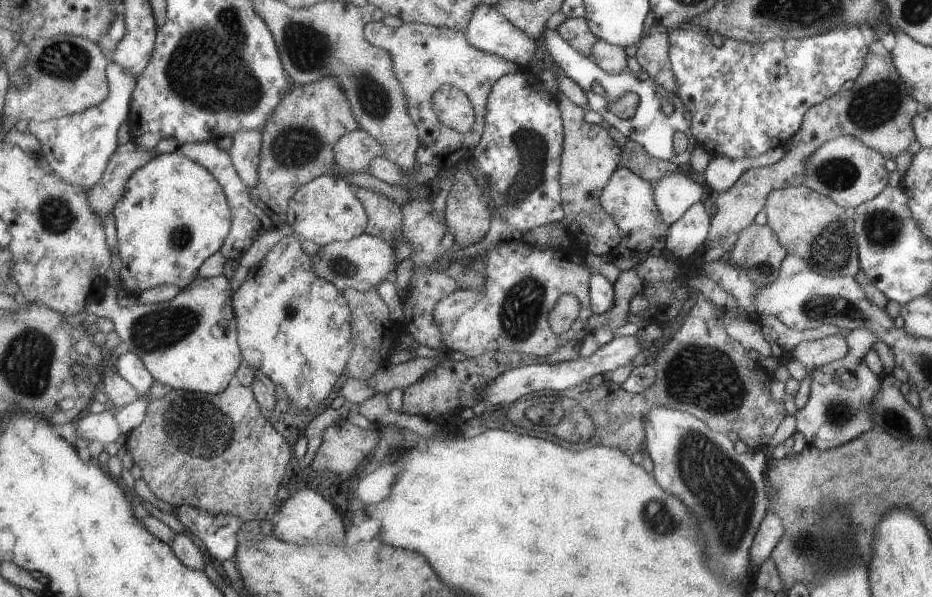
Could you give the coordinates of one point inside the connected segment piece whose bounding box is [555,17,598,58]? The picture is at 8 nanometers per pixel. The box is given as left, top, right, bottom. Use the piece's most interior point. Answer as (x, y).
(574, 30)

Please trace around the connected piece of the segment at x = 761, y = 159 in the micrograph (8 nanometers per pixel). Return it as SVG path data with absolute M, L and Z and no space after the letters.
M783 144L763 151L761 155L742 159L728 156L711 156L704 168L703 178L711 190L721 192L727 190L735 179L750 168L764 167L773 164L785 154Z

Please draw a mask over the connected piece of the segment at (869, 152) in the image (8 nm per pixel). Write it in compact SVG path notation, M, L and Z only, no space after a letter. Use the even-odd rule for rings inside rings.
M839 135L823 143L807 159L802 185L827 196L844 209L852 209L877 196L888 185L888 171L883 167L885 157L851 135Z

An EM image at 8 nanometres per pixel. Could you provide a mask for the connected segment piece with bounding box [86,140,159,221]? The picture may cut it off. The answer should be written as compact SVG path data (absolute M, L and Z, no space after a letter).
M134 140L118 146L118 150L110 158L101 182L86 189L90 207L103 221L123 198L130 176L157 155L159 153L155 149L148 151L139 148Z

